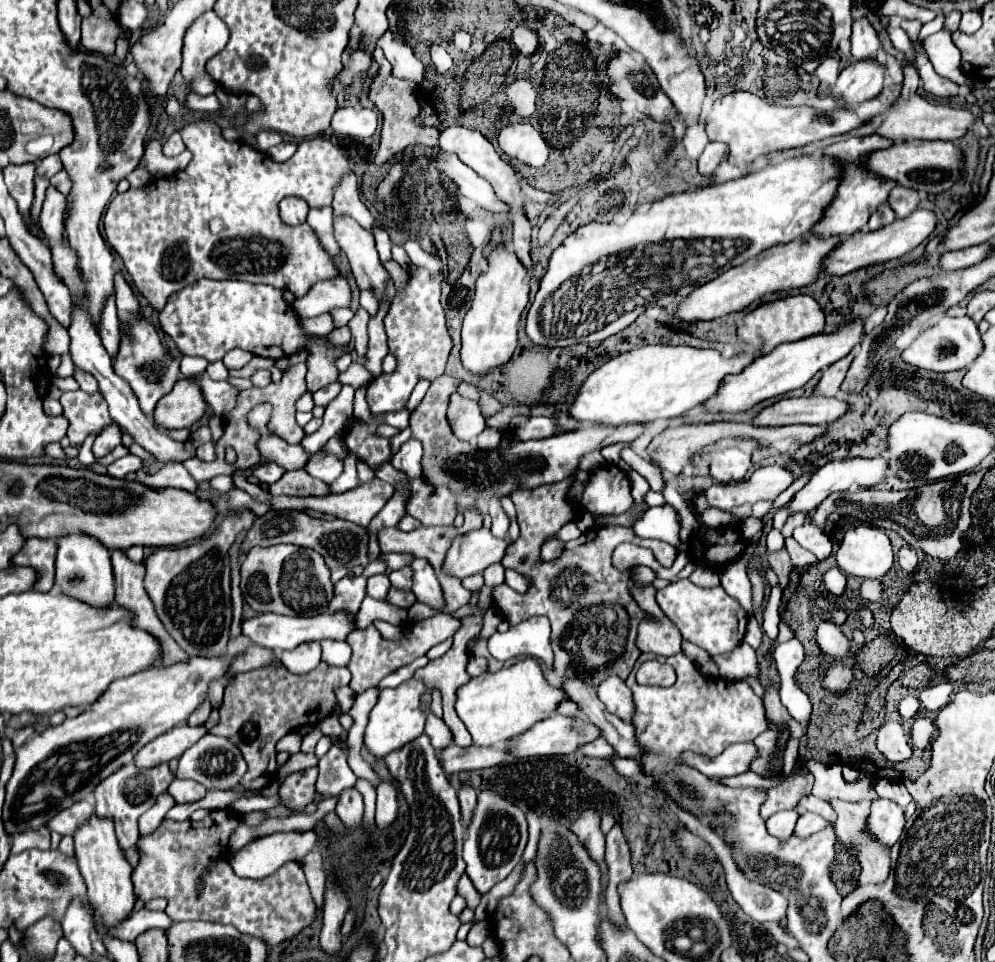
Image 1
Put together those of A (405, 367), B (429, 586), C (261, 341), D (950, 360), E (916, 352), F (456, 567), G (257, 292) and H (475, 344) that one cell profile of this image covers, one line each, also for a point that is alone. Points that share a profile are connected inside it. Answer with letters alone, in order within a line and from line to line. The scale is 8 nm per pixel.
A
B
C G
D E
F
H

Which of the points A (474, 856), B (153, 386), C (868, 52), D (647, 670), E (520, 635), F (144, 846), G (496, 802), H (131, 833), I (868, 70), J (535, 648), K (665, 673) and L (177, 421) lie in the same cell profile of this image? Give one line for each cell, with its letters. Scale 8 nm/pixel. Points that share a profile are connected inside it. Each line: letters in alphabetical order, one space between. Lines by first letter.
A G
B
C
D K
E J
F
H
I
L

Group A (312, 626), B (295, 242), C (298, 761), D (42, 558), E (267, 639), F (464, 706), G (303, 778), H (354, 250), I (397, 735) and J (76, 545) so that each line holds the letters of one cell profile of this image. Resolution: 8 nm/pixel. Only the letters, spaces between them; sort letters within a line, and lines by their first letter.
A E
B
C
D
F
G
H
I
J

